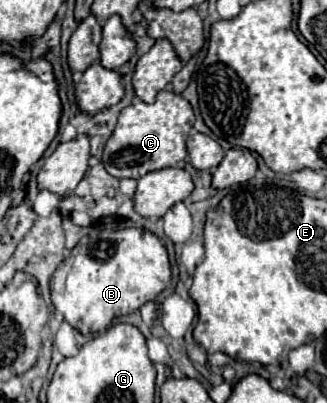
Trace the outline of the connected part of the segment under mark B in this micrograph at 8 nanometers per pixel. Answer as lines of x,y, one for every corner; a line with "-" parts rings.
100,230
84,236
50,280
54,308
84,336
104,332
114,318
140,310
170,284
170,262
164,244
148,230

